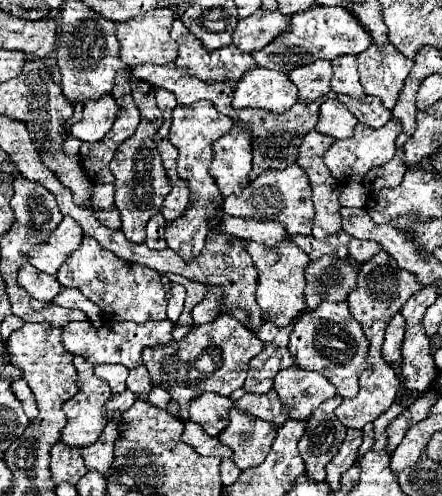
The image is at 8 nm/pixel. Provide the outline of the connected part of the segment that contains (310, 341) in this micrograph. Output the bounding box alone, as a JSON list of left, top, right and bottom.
[289,300,369,398]

